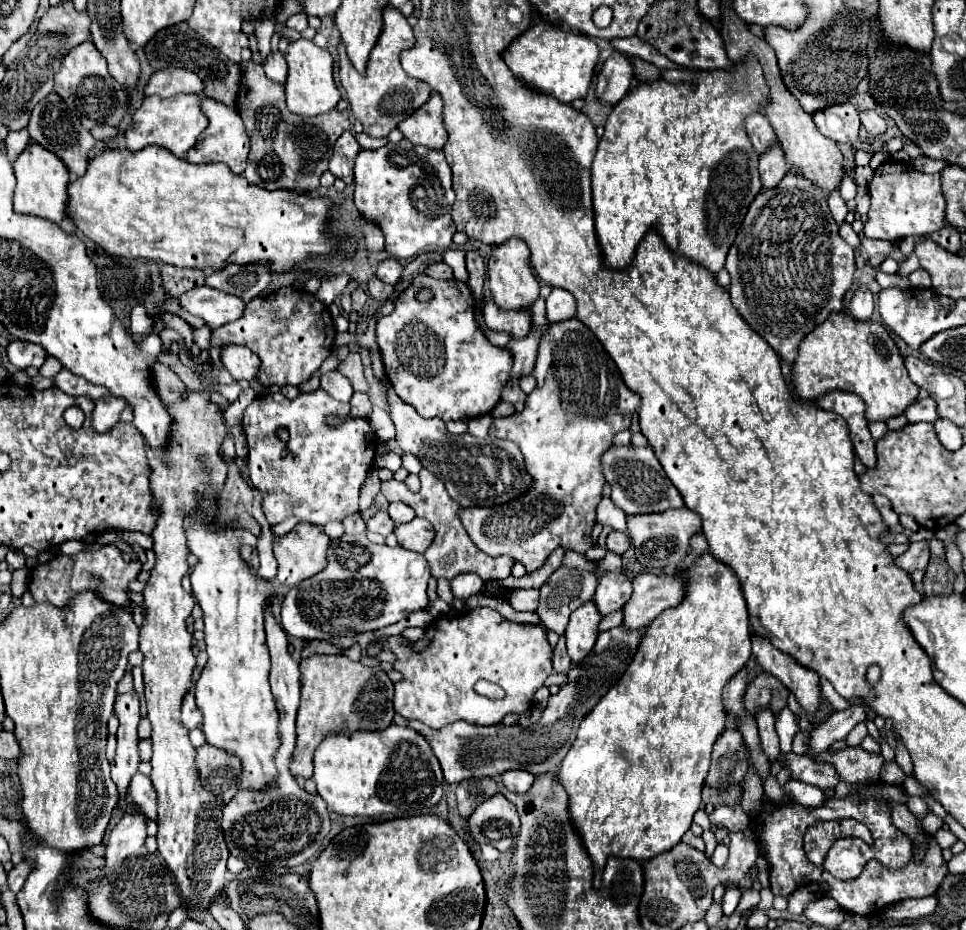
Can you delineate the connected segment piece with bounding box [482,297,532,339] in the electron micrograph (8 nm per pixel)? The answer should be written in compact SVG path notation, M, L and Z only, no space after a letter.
M484 297L482 317L488 329L510 333L512 339L522 339L522 335L528 335L532 329L530 311L500 311L490 297Z

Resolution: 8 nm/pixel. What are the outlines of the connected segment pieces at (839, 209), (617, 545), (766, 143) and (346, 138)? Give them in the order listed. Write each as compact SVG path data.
M839 191L832 192L832 194L828 197L828 206L836 223L841 225L845 221L849 210L845 201L840 196Z
M610 531L606 535L606 549L616 553L616 555L624 555L630 547L630 539L626 533L618 533L618 531Z
M754 113L754 115L748 115L744 119L744 127L746 127L746 133L756 149L756 153L764 153L772 143L776 143L776 135L766 119L766 115L762 113Z
M346 131L344 135L340 135L340 139L334 145L334 153L330 157L330 173L334 177L340 177L346 185L350 185L354 181L354 157L358 155L360 145L354 139L352 131Z

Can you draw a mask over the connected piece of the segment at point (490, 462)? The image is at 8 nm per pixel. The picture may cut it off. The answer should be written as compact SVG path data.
M388 385L386 389L390 419L396 427L396 443L402 453L412 453L420 459L422 467L434 471L444 481L448 495L460 507L492 507L520 497L532 483L532 477L524 471L522 453L512 441L502 439L478 439L468 433L450 435L442 419L426 419L414 411L408 403L398 399L396 391Z

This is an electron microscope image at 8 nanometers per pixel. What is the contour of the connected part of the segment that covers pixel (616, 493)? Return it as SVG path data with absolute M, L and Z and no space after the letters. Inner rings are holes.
M612 445L602 455L602 473L606 483L612 487L612 503L620 507L626 515L638 513L660 513L674 507L684 507L682 495L666 477L660 461L654 455L650 445L634 447L634 445Z

